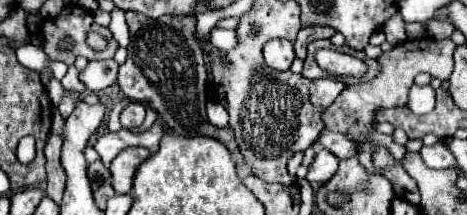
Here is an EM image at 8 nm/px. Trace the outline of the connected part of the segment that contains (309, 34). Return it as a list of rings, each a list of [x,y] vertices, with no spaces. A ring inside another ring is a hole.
[[[306,26],[306,28],[302,28],[302,32],[298,32],[298,38],[294,42],[296,58],[300,58],[300,60],[306,58],[306,46],[308,46],[308,42],[318,40],[318,38],[330,38],[334,32],[336,30],[330,28],[330,26]]]

